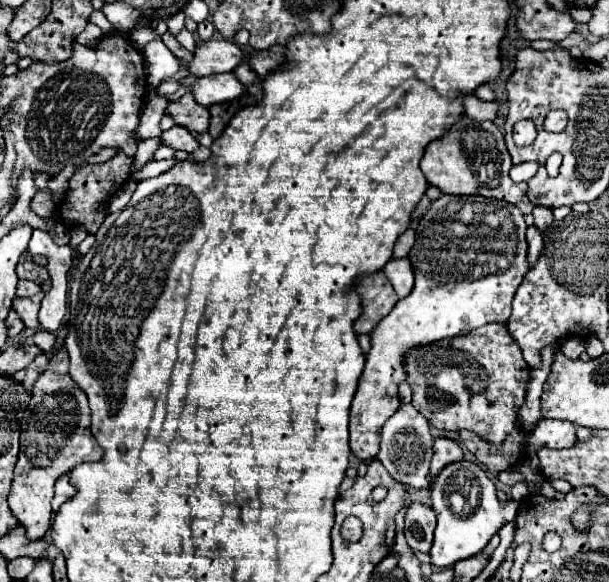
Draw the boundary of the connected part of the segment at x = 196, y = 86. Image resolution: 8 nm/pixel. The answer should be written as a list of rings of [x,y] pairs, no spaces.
[[[232,72],[214,74],[214,76],[200,78],[196,82],[192,82],[192,84],[180,84],[180,88],[169,96],[169,100],[178,100],[186,92],[192,92],[192,96],[196,98],[198,104],[212,106],[212,104],[228,102],[228,100],[234,100],[234,98],[242,96],[246,92],[246,88],[244,88],[244,84],[240,84],[236,80],[236,76]]]

